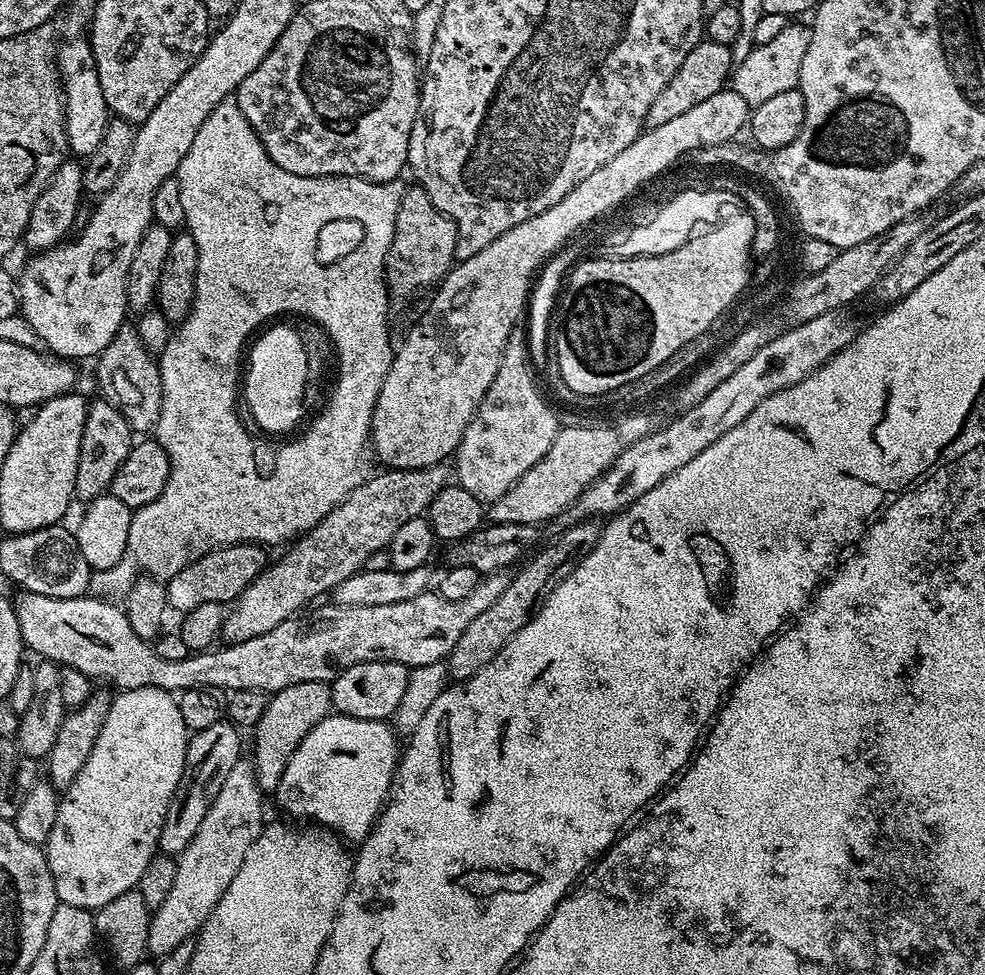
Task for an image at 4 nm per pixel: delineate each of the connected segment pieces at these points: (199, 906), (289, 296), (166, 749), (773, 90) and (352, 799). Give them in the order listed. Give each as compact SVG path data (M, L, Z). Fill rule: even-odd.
M241 758L234 766L234 770L226 774L226 782L222 782L218 798L214 798L210 810L206 810L206 818L202 821L198 834L194 834L190 846L186 846L186 850L181 852L176 860L174 886L170 889L170 894L166 894L166 902L162 902L162 906L158 906L151 913L147 951L151 955L154 954L153 957L162 957L170 950L174 950L174 946L178 946L183 940L193 939L206 922L206 918L210 918L214 906L218 906L218 898L222 898L222 894L226 894L226 886L234 882L234 874L238 874L238 866L242 866L246 850L250 850L250 846L262 830L265 823L264 800L265 793L256 785L256 772L247 759Z
M229 98L229 99L227 99L227 100L223 100L223 101L222 101L222 102L221 102L221 103L220 103L220 104L219 104L219 105L218 105L218 106L214 106L214 110L213 110L213 111L212 111L212 113L211 113L211 114L210 114L210 118L206 118L206 122L202 122L202 127L200 127L200 128L199 128L199 129L198 129L198 135L197 135L197 136L196 136L196 137L195 137L195 138L194 138L194 142L193 142L193 143L192 143L192 145L190 145L190 150L186 150L186 158L182 158L182 162L181 162L181 163L180 163L180 165L179 165L179 166L178 166L178 170L177 170L177 171L176 171L176 175L175 175L175 178L176 178L176 181L177 181L177 182L178 182L178 186L179 186L179 187L180 187L180 189L181 189L181 190L182 190L182 210L183 210L183 211L184 211L184 222L185 222L185 225L186 225L186 228L187 228L187 231L189 231L189 232L191 232L191 233L192 233L192 237L193 237L193 238L194 238L194 242L195 242L195 243L196 243L196 245L197 245L197 246L198 246L198 278L197 278L197 279L196 279L196 293L195 293L195 294L194 294L194 302L193 302L193 303L192 303L192 309L190 309L190 311L188 311L188 317L187 317L187 318L185 318L185 319L184 319L184 320L182 320L182 321L180 321L180 323L179 323L179 324L177 324L177 325L175 325L175 328L174 328L174 331L173 331L173 332L172 332L172 333L171 333L171 335L169 335L169 338L168 338L168 341L167 341L167 342L166 342L166 350L165 350L165 351L164 351L164 353L162 353L162 355L161 355L161 356L159 356L159 357L158 357L158 363L159 363L159 366L160 366L160 377L161 377L161 378L162 378L162 414L161 414L161 415L160 415L160 417L159 417L159 418L158 418L158 422L157 422L157 423L156 423L156 426L155 426L155 429L154 429L154 438L155 438L155 439L156 439L156 440L157 440L157 442L159 442L159 443L160 443L160 445L161 445L161 446L162 446L162 450L166 450L166 454L167 454L167 455L168 455L168 457L169 457L169 458L170 458L170 478L166 478L166 490L162 490L162 494L158 494L158 498L157 498L157 499L156 499L156 500L155 500L155 501L154 501L154 502L150 502L150 503L149 503L149 504L147 504L147 505L146 505L146 506L142 506L142 507L141 507L141 508L137 508L137 509L135 509L135 511L133 511L133 514L132 514L132 517L131 517L131 518L130 518L130 538L126 538L126 550L125 550L125 551L124 551L124 553L123 553L123 554L122 554L122 558L121 558L121 559L120 559L120 560L119 560L119 561L118 561L118 562L117 562L117 563L116 563L116 564L115 564L115 565L114 565L114 566L113 566L113 567L112 567L112 568L107 568L107 569L106 569L106 570L102 570L102 571L101 571L101 572L97 572L97 571L93 571L93 573L92 573L92 577L91 577L91 578L90 578L90 582L89 582L89 583L88 583L88 592L89 592L89 593L91 593L91 595L94 595L94 596L98 596L98 597L101 597L101 598L107 598L107 599L109 599L109 600L111 600L111 601L113 601L113 602L116 602L116 601L119 601L119 600L120 600L120 599L121 599L121 598L124 598L124 597L127 597L127 595L128 595L128 591L129 591L129 590L130 590L130 586L131 586L131 585L132 585L132 584L133 584L133 583L134 583L134 582L135 582L135 580L136 580L136 577L137 577L137 576L139 576L139 575L141 575L141 574L147 574L147 575L150 575L150 576L152 576L152 577L153 577L153 578L154 578L154 579L156 579L156 580L158 580L158 581L161 581L161 582L167 582L167 581L169 581L169 580L171 580L171 579L172 579L172 576L173 576L173 575L174 575L174 574L178 574L178 570L182 570L182 569L183 569L183 568L185 568L185 567L186 567L186 566L190 566L190 562L194 562L194 561L195 561L195 560L197 560L197 559L198 559L198 558L202 558L202 557L203 557L203 556L205 556L205 555L206 555L206 554L210 554L210 553L211 553L211 552L213 552L213 550L214 550L214 549L215 549L215 548L225 548L225 547L226 547L226 546L230 546L230 545L231 545L231 544L258 544L258 545L261 545L261 546L264 546L264 545L268 545L268 544L280 544L280 543L282 543L282 542L283 542L283 540L288 540L288 539L289 539L289 540L288 540L288 541L291 541L291 540L292 540L292 539L293 539L293 537L295 537L295 536L296 536L296 535L297 535L297 534L303 534L303 533L305 533L305 532L307 532L307 531L308 531L308 529L310 529L310 528L312 528L312 527L313 527L313 526L314 526L314 525L316 525L316 523L317 523L317 522L319 522L319 520L321 520L321 519L322 519L322 518L323 518L323 517L324 517L324 516L325 516L325 515L326 515L326 514L330 514L330 510L334 510L334 506L338 506L338 505L339 505L339 504L341 504L341 503L342 503L342 502L343 502L343 500L344 500L344 499L345 499L345 498L346 498L346 497L347 497L347 496L349 496L349 495L350 495L350 493L352 493L352 491L354 491L354 489L355 489L355 488L356 488L356 487L358 487L358 486L359 486L359 485L360 485L360 484L362 484L362 483L364 483L364 481L365 481L365 479L366 479L366 471L365 471L365 472L364 472L364 448L365 448L365 452L366 452L366 445L367 445L367 444L368 444L368 443L369 443L369 440L370 440L370 437L371 437L371 434L372 434L372 419L373 419L373 418L374 418L374 406L375 406L375 405L376 405L376 403L377 403L377 402L378 402L378 394L379 394L379 393L380 393L380 391L381 391L381 390L382 390L382 382L386 382L386 374L387 374L387 373L388 373L388 371L389 371L389 370L390 370L390 366L391 366L391 365L392 365L392 358L393 358L393 355L394 355L394 344L391 344L391 342L390 342L390 341L388 341L388 300L389 300L389 301L390 301L390 293L389 293L389 290L388 290L388 282L387 282L387 279L386 279L386 277L385 277L385 274L384 274L384 263L385 263L385 262L386 262L386 254L387 254L387 253L388 253L388 251L389 251L389 250L390 250L390 242L391 242L391 241L392 241L392 239L393 239L393 238L394 238L394 222L395 222L395 221L396 221L396 219L397 219L397 218L398 218L398 206L399 206L399 205L400 205L400 199L401 199L401 198L402 198L402 197L403 197L403 196L404 196L404 194L405 194L405 191L406 191L406 188L405 188L405 185L403 185L403 186L402 186L402 185L400 185L400 183L401 183L401 181L400 181L400 180L399 180L399 179L395 179L395 180L391 180L391 181L390 181L390 182L386 182L386 183L385 183L385 184L379 184L379 183L378 183L378 182L370 182L370 181L369 181L369 180L362 180L362 179L360 179L360 178L354 178L354 177L353 177L353 176L299 176L299 175L298 175L298 174L290 174L290 173L289 173L289 172L287 172L287 171L286 171L286 170L282 170L282 166L278 166L278 165L277 165L277 164L275 164L275 163L274 163L274 161L272 161L272 159L271 159L271 158L270 158L270 154L266 154L266 150L265 150L265 149L264 149L264 147L263 147L263 146L262 146L262 142L261 142L261 141L260 141L260 139L259 139L259 138L258 138L258 134L254 134L254 130L253 130L253 129L252 129L252 127L251 127L251 126L250 126L250 122L246 122L246 118L245 118L245 117L244 117L244 115L243 115L243 114L242 114L242 110L238 110L238 106L237 106L237 105L236 105L236 101L235 101L235 99L232 99L232 98ZM332 344L333 344L333 346L334 346L334 347L336 347L336 385L334 385L334 386L333 386L333 388L332 388L332 393L330 393L330 394L329 394L329 396L328 396L328 405L326 405L326 406L325 406L325 408L324 408L324 409L322 409L322 410L321 410L321 412L320 412L320 417L318 417L318 418L317 418L317 420L316 420L316 421L314 421L314 422L313 422L313 424L312 424L312 425L310 425L310 426L309 426L309 428L308 428L308 429L306 429L306 430L305 430L305 432L304 432L304 433L302 433L302 434L301 434L301 436L300 436L300 437L298 437L298 438L297 438L297 440L288 440L288 439L290 439L290 438L291 438L291 436L292 436L292 435L294 435L294 434L295 434L295 432L296 432L296 427L298 427L298 426L299 426L299 424L300 424L300 423L302 423L302 422L303 422L303 420L304 420L304 415L306 415L306 414L307 414L307 412L308 412L308 399L310 399L310 398L311 398L311 396L312 396L312 387L314 387L314 386L315 386L315 384L316 384L316 383L318 383L318 382L319 382L319 380L320 380L320 376L319 376L319 372L320 372L320 367L322 367L322 366L323 366L323 364L324 364L324 360L328 360L328 359L330 359L330 358L331 358L331 356L332 356L332 352L331 352L331 348L332 348ZM244 432L252 432L252 438L249 438L249 436L246 436L246 435L245 435L245 434L244 434Z
M129 688L121 691L120 696L112 696L108 705L106 722L102 722L102 730L98 734L98 742L94 742L94 750L90 750L90 758L86 758L86 766L78 773L78 778L70 787L63 789L58 806L58 818L54 818L54 830L50 830L50 838L46 845L46 855L50 874L54 878L54 890L57 901L61 904L78 906L89 910L97 910L127 891L135 889L140 883L142 874L146 874L146 866L150 866L153 856L157 855L162 834L162 822L166 822L166 810L170 806L178 782L182 778L182 770L186 762L186 750L190 733L182 722L182 714L177 697L161 688Z
M789 22L786 30L776 35L771 42L762 42L750 50L750 54L739 57L730 77L731 91L742 94L750 106L767 102L785 90L797 87L802 74L802 62L806 50L810 50L811 27L799 22Z
M329 714L306 734L306 738L302 738L302 742L298 742L298 750L290 754L290 762L286 762L274 799L290 815L300 820L317 820L325 824L320 826L345 841L365 840L392 790L402 755L396 739L397 733L383 720Z

